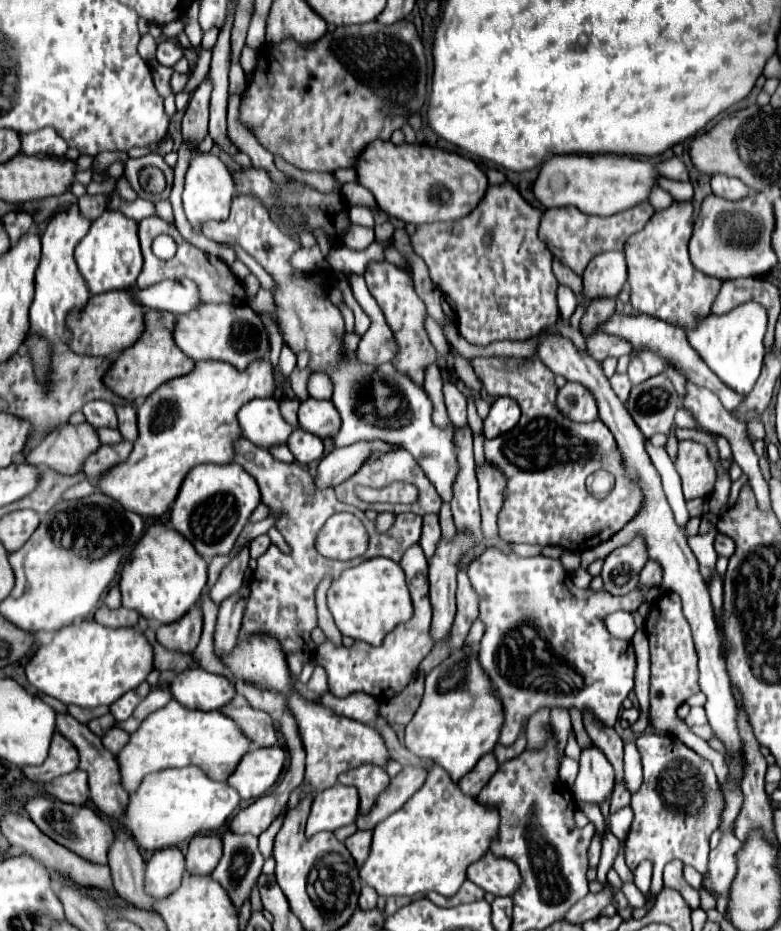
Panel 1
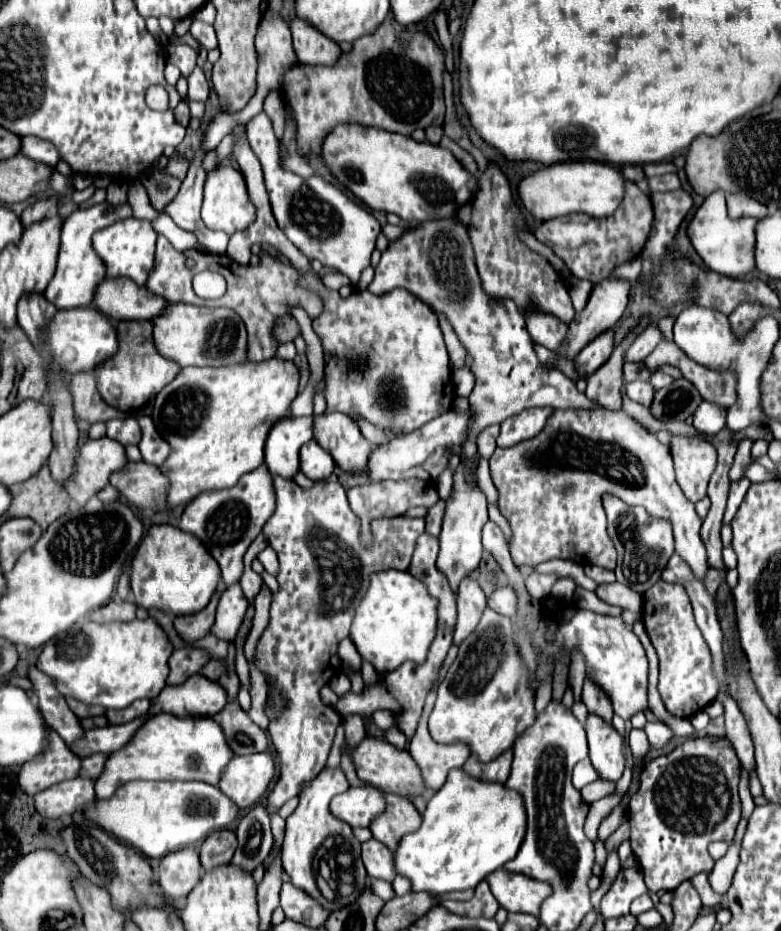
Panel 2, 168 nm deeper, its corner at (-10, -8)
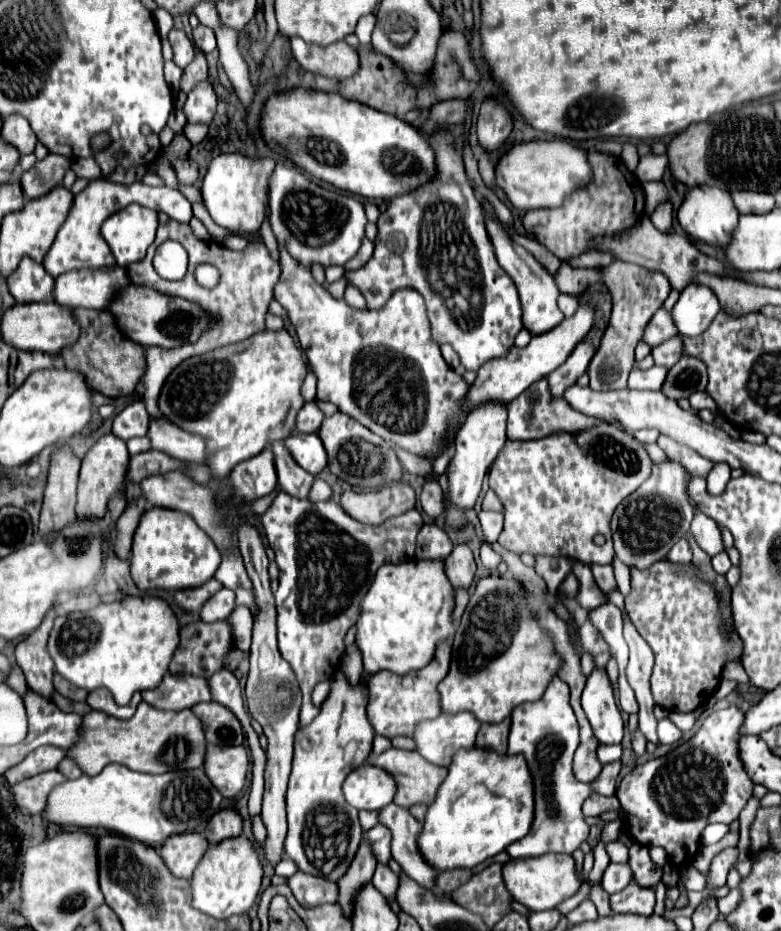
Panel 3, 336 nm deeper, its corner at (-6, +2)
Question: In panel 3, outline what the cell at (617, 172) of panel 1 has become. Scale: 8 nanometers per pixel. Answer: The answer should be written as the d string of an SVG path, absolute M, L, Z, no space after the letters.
M533 140L515 144L505 152L495 166L495 182L505 192L509 202L519 210L557 208L563 198L591 182L591 168L585 150L565 140Z

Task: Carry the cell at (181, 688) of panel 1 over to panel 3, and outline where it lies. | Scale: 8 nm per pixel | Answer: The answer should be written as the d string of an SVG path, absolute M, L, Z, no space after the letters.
M167 674L157 688L143 692L143 700L157 710L185 710L185 708L193 708L199 702L209 702L211 696L209 696L209 684L205 678Z

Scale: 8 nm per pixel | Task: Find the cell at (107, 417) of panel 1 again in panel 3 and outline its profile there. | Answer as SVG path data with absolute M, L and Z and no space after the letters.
M141 400L129 404L123 412L119 412L113 418L113 434L125 442L135 436L145 436L147 430L149 430L149 414Z

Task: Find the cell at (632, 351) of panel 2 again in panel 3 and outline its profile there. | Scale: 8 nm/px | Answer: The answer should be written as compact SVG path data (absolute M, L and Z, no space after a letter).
M659 308L659 312L651 318L651 322L645 328L643 340L649 346L657 346L669 338L673 338L677 334L677 326L673 324L673 316L671 312L667 312L665 308Z

